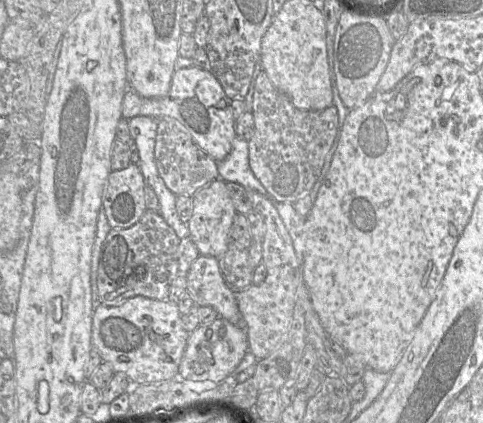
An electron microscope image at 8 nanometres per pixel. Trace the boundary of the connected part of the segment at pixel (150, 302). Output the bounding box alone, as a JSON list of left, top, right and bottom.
[92,295,190,385]

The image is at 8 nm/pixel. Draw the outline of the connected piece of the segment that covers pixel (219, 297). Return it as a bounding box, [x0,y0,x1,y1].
[186,255,243,326]

